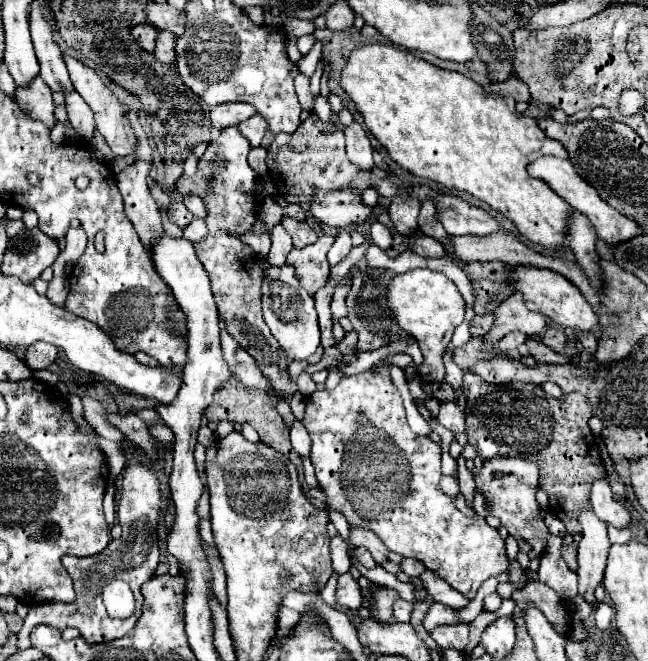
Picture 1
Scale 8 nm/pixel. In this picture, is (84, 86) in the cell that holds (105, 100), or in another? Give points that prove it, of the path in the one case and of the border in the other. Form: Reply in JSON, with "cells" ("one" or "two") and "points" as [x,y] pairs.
{"cells":"one","points":[[94,95]]}

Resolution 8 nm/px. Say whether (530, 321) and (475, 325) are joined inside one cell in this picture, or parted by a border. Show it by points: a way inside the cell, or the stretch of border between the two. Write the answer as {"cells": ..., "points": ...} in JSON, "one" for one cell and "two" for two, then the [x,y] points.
{"cells":"two","points":[[481,339],[485,336],[485,333],[487,333],[487,331],[490,331],[490,328],[492,328],[492,326],[494,325],[493,313]]}

